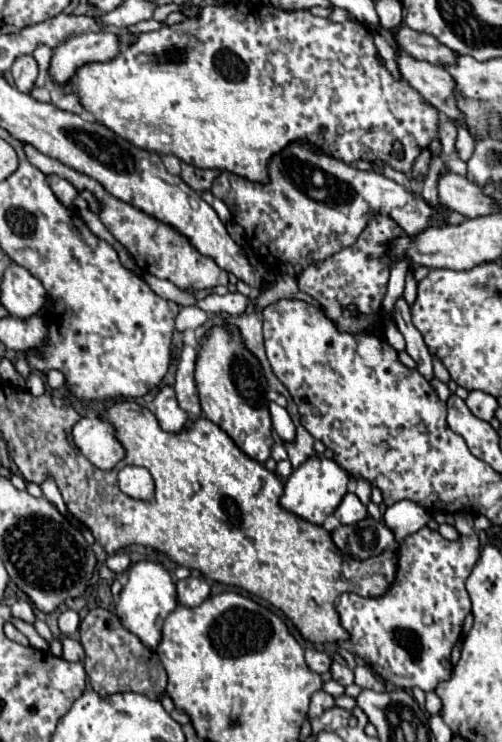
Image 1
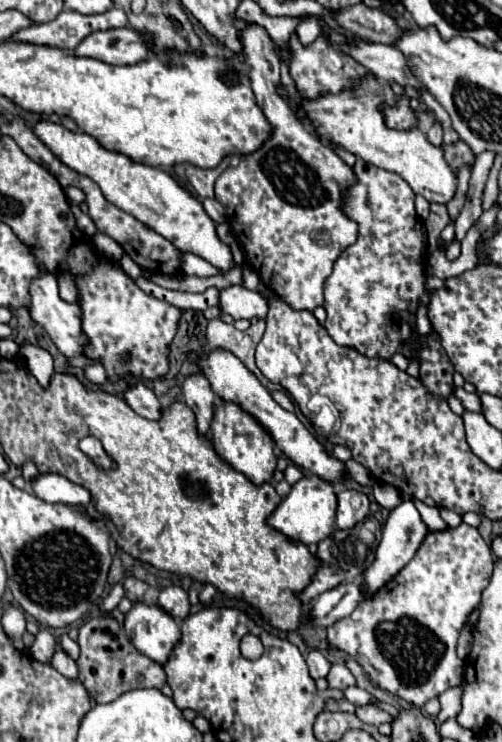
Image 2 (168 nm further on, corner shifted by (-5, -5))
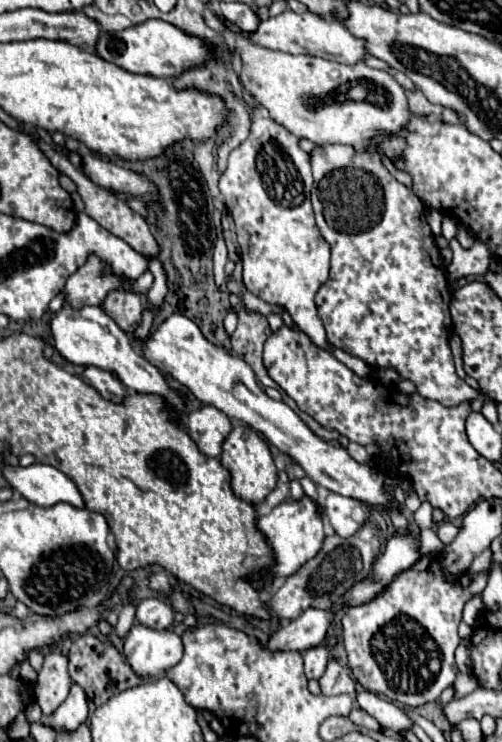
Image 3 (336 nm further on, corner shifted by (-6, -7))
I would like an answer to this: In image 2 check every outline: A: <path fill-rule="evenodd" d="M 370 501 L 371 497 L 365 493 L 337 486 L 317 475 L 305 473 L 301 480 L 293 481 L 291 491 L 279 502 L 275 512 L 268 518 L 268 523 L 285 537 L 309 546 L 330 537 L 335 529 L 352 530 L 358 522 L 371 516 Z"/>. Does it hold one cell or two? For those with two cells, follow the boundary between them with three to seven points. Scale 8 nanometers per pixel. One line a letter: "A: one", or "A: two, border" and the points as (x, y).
A: two, border (337, 486), (335, 488), (337, 497), (335, 528)

